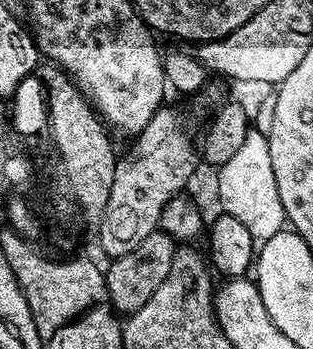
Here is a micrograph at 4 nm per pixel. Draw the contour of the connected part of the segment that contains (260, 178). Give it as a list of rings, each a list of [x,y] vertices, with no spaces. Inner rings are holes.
[[[255,127],[249,128],[241,148],[217,170],[216,175],[220,209],[223,214],[237,218],[249,230],[250,237],[259,251],[266,241],[270,241],[271,237],[286,225],[285,210],[282,209],[282,201],[278,197],[277,182],[271,164],[267,134]]]

